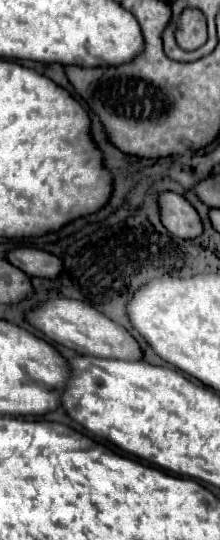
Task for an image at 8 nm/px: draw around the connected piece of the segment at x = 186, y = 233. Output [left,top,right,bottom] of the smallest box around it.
[160,192,204,240]

